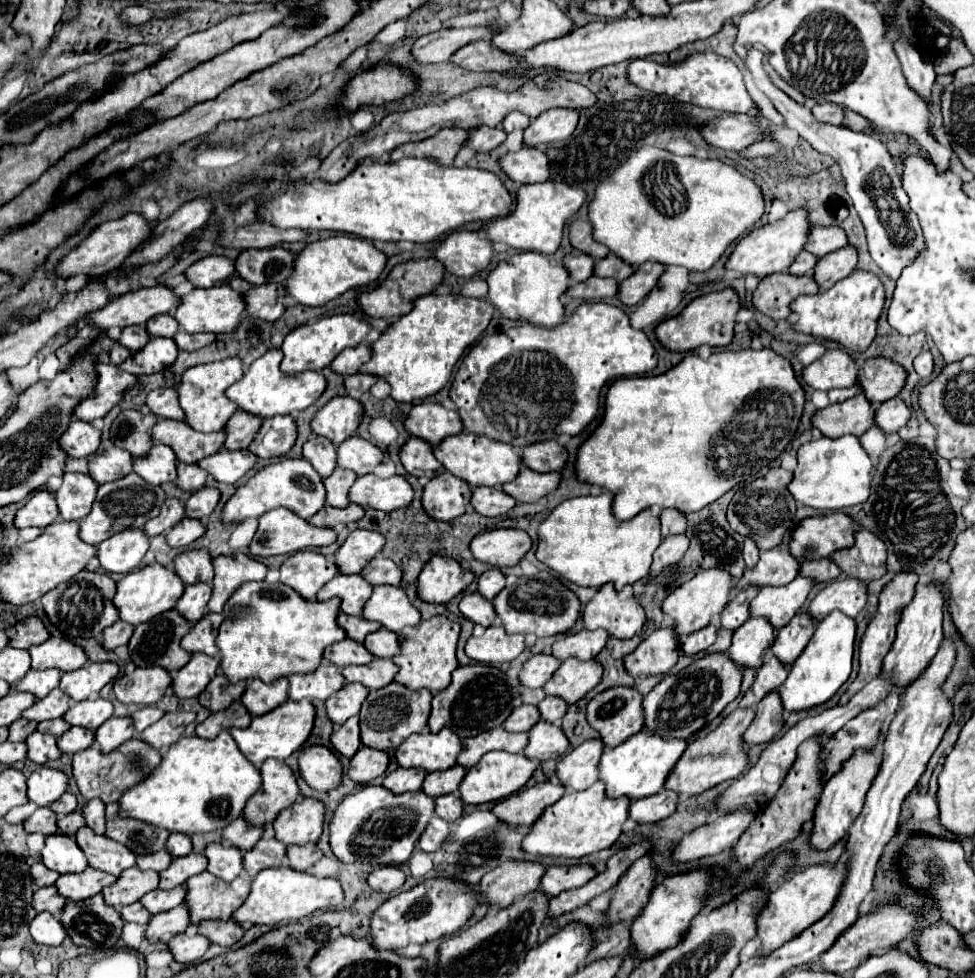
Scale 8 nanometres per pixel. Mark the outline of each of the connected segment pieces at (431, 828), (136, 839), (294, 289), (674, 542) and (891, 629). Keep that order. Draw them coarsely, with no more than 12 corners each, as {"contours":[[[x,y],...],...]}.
{"contours":[[[433,817],[419,837],[419,849],[431,853],[449,835],[449,823]],[[105,807],[105,837],[137,855],[165,849],[169,831]],[[337,235],[307,243],[285,279],[301,305],[325,305],[379,277],[385,255]],[[685,535],[661,541],[653,553],[647,581],[681,561],[689,541]],[[897,573],[881,591],[859,645],[859,679],[881,673],[917,573]]]}

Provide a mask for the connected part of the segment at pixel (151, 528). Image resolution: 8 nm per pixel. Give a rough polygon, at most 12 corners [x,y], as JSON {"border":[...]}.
{"border":[[167,499],[161,513],[145,523],[145,535],[167,533],[185,517],[177,499]]}

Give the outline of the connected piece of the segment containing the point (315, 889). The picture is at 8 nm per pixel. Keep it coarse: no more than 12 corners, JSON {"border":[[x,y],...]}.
{"border":[[263,869],[233,921],[281,925],[343,901],[337,879]]}

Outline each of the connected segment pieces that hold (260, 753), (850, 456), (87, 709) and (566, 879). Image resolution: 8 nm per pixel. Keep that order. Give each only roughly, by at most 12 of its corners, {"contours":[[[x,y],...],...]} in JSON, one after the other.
{"contours":[[[285,701],[231,729],[241,753],[259,767],[285,761],[313,729],[309,701]],[[855,435],[809,441],[787,487],[841,511],[867,501],[873,463]],[[105,699],[73,703],[63,715],[69,725],[97,731],[111,715]],[[591,865],[549,867],[541,891],[555,897],[597,875]]]}

